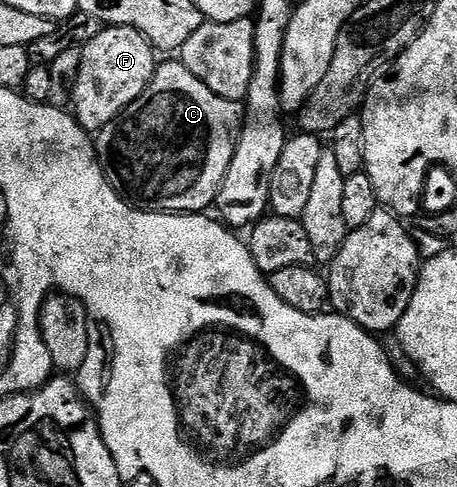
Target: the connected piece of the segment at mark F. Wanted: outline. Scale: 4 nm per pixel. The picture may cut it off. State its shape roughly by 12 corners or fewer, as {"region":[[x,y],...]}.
{"region":[[106,25],[81,44],[72,114],[87,133],[152,81],[156,48]]}

